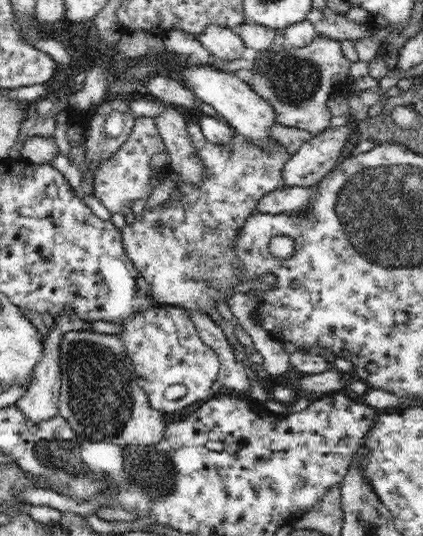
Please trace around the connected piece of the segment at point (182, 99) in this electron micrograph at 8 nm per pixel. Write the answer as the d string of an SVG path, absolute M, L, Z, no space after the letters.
M155 74L144 83L152 99L157 99L165 105L181 106L182 109L198 108L197 98L180 80L175 81L169 74Z

